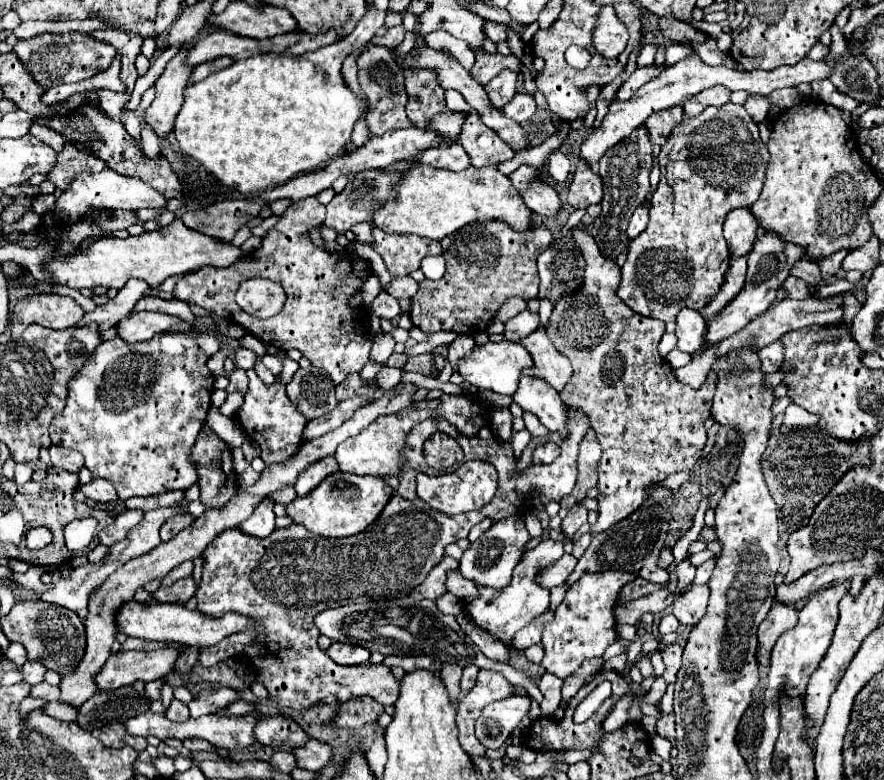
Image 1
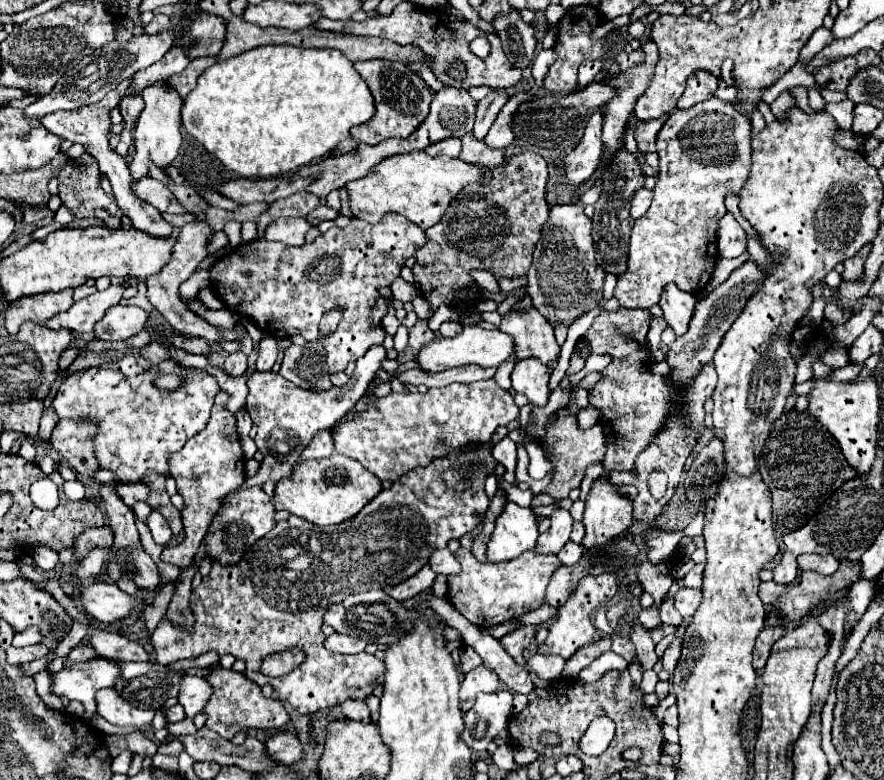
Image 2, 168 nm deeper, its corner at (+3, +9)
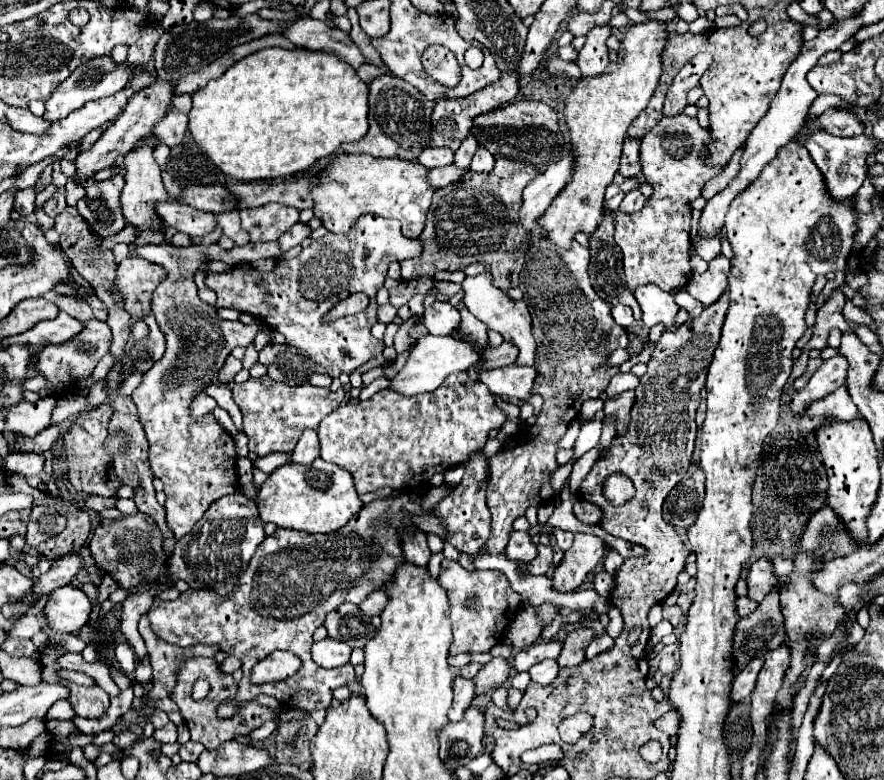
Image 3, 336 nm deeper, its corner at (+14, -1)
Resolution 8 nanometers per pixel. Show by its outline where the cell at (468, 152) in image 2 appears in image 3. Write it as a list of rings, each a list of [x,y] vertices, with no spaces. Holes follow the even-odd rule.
[[[455,164],[441,166],[441,168],[433,168],[433,170],[429,170],[429,184],[433,184],[435,188],[445,188],[447,184],[461,180],[465,172],[467,170],[461,170]]]

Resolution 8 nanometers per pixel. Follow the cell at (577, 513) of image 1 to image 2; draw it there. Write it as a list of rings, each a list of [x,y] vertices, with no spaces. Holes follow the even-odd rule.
[[[556,508],[554,514],[550,516],[552,524],[548,528],[548,532],[540,534],[538,544],[536,544],[536,552],[538,554],[558,554],[560,548],[570,540],[570,532],[572,532],[572,516],[568,510]]]

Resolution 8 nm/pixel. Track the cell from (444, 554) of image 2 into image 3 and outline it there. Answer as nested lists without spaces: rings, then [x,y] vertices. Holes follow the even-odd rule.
[[[405,534],[405,556],[407,556],[409,564],[427,568],[431,550],[427,548],[425,534]]]

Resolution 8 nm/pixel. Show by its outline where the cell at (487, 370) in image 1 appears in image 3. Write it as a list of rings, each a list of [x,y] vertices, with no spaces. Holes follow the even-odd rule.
[[[423,336],[417,340],[417,344],[413,346],[407,364],[403,366],[403,370],[391,378],[391,390],[403,394],[403,396],[415,396],[415,394],[423,394],[423,392],[433,392],[435,388],[439,388],[445,378],[453,372],[463,372],[467,370],[471,364],[475,364],[479,360],[479,352],[475,350],[473,344],[465,342],[465,340],[457,340],[453,336]]]

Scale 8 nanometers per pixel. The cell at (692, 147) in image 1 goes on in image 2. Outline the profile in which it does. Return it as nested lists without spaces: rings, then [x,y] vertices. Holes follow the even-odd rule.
[[[710,98],[710,100],[704,100],[688,110],[674,110],[668,120],[664,122],[662,130],[658,132],[658,138],[656,138],[656,148],[658,148],[658,156],[660,156],[660,174],[658,174],[658,180],[656,180],[656,188],[654,188],[654,200],[652,200],[652,206],[648,208],[648,212],[636,220],[634,228],[632,228],[632,238],[630,238],[630,256],[628,256],[628,272],[624,272],[618,280],[618,286],[616,286],[616,292],[614,296],[618,298],[620,306],[622,308],[650,308],[654,304],[660,302],[660,296],[662,296],[662,288],[664,284],[668,282],[676,282],[676,286],[684,292],[692,292],[692,294],[698,294],[710,280],[712,276],[712,270],[716,266],[716,256],[718,256],[718,250],[716,250],[716,230],[718,230],[718,220],[720,216],[726,214],[726,208],[724,208],[724,198],[728,192],[734,192],[738,194],[740,188],[744,186],[746,178],[748,178],[748,170],[750,170],[750,154],[752,154],[752,146],[750,146],[750,120],[742,114],[738,114],[730,102],[724,102],[724,100],[718,100],[718,98]]]

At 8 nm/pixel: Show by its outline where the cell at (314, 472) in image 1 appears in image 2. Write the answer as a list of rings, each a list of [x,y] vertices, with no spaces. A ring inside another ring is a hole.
[[[330,430],[324,432],[316,432],[316,436],[312,438],[312,442],[304,448],[302,452],[302,460],[312,460],[312,458],[326,458],[334,452],[332,448],[332,434]]]

